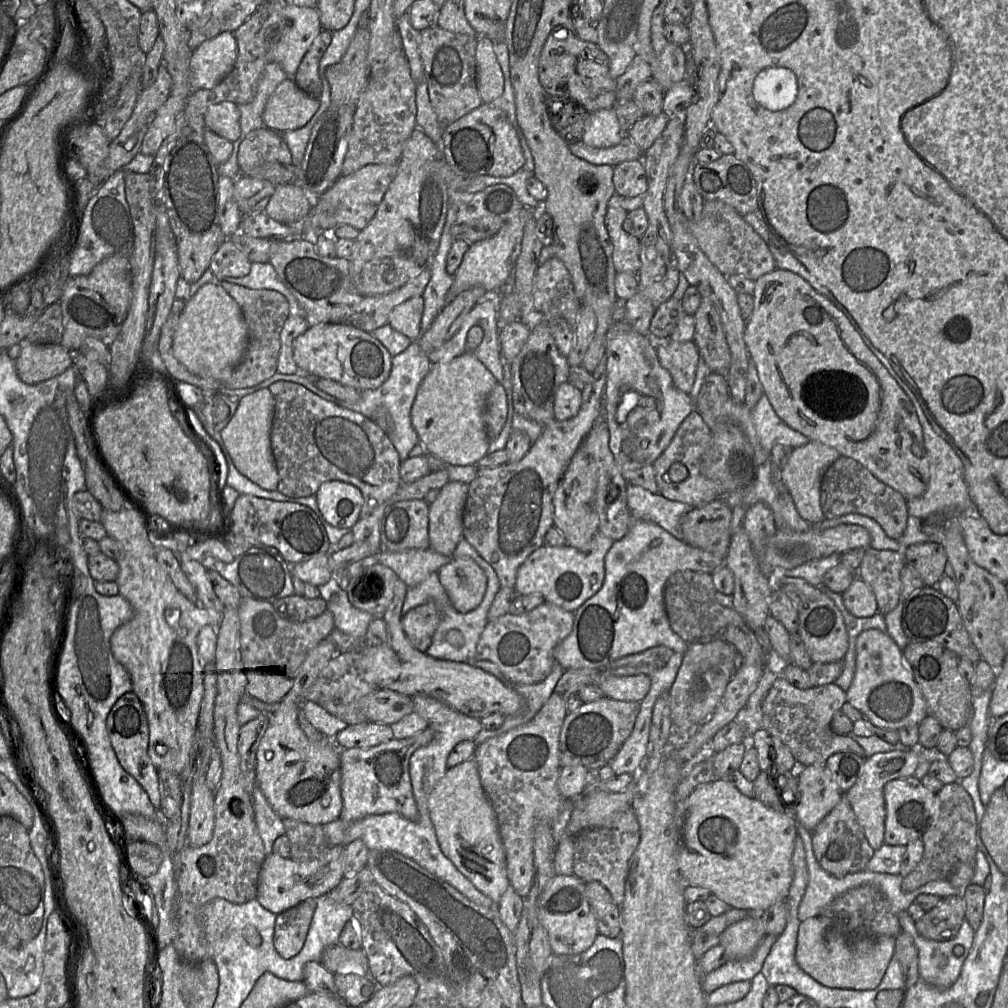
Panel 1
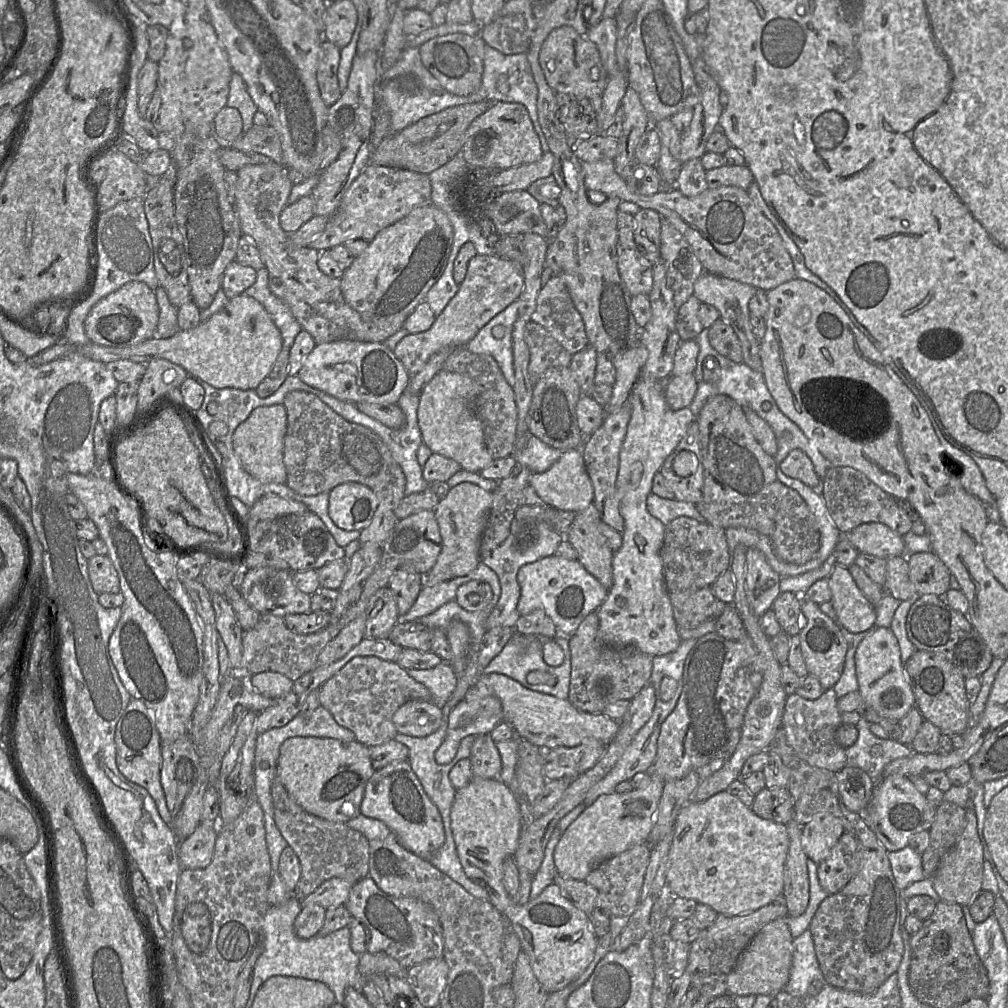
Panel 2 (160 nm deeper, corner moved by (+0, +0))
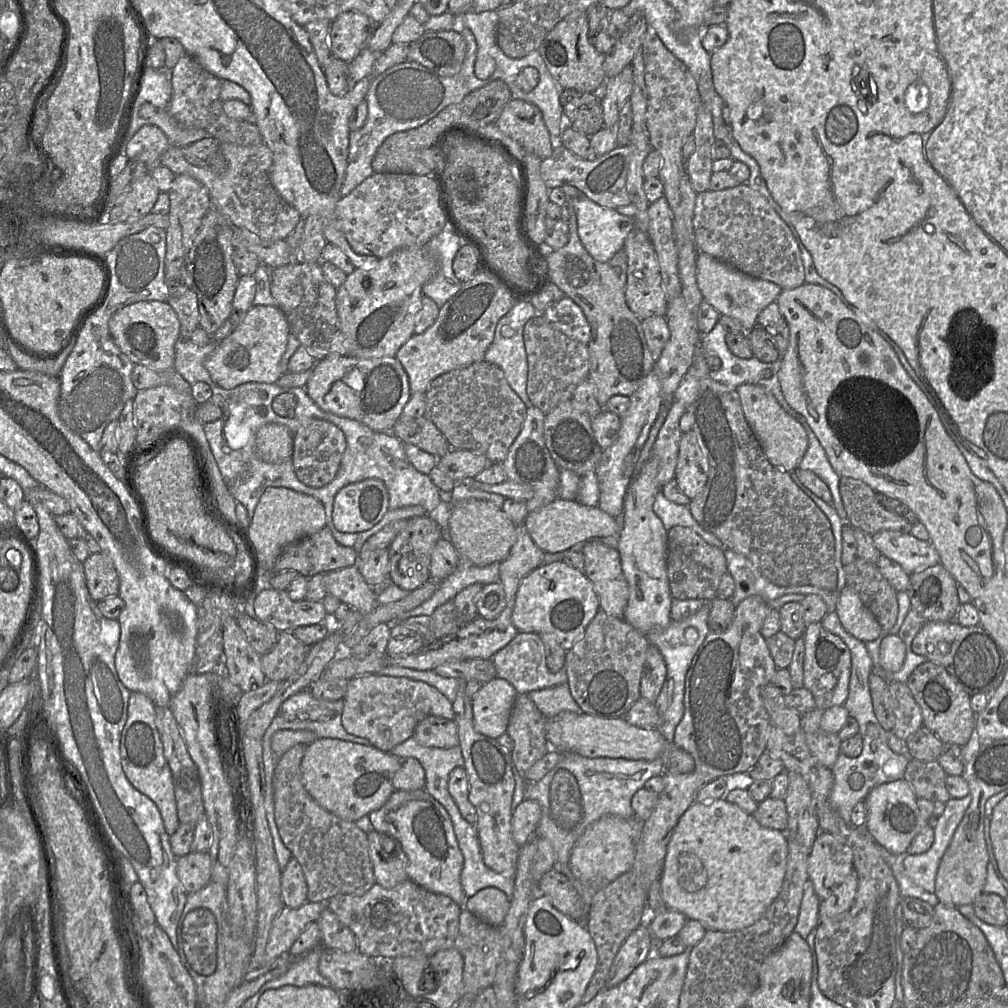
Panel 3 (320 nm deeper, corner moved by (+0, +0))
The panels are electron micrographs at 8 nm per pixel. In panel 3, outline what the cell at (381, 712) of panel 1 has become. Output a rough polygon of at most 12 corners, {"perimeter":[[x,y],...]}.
{"perimeter":[[420,721],[412,738],[426,747],[459,745],[455,721]]}

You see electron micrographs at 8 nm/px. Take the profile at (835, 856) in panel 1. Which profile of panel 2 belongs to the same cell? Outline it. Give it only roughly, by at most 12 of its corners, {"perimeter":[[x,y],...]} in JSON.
{"perimeter":[[844,832],[817,865],[829,895],[842,890],[860,865],[855,838]]}

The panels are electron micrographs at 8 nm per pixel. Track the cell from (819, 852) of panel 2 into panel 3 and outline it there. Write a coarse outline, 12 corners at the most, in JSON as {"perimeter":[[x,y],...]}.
{"perimeter":[[821,830],[808,857],[820,901],[854,870],[851,848]]}

